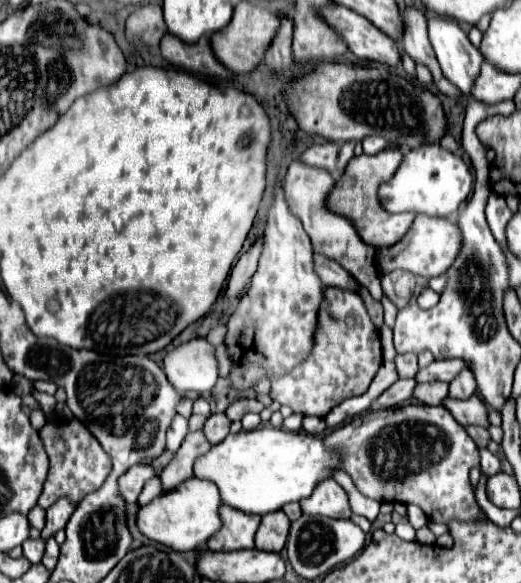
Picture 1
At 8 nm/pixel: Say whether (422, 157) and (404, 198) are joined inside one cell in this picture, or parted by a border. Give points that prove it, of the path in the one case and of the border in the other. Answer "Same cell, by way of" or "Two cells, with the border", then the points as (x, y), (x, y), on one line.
Same cell, by way of (418, 177)

